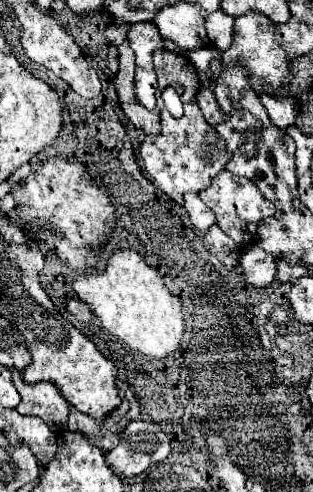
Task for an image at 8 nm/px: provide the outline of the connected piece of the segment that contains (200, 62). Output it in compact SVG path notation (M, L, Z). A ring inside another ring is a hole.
M202 48L202 50L196 50L196 52L188 52L188 58L196 66L196 70L208 70L210 60L212 60L210 52L212 52L212 48Z

